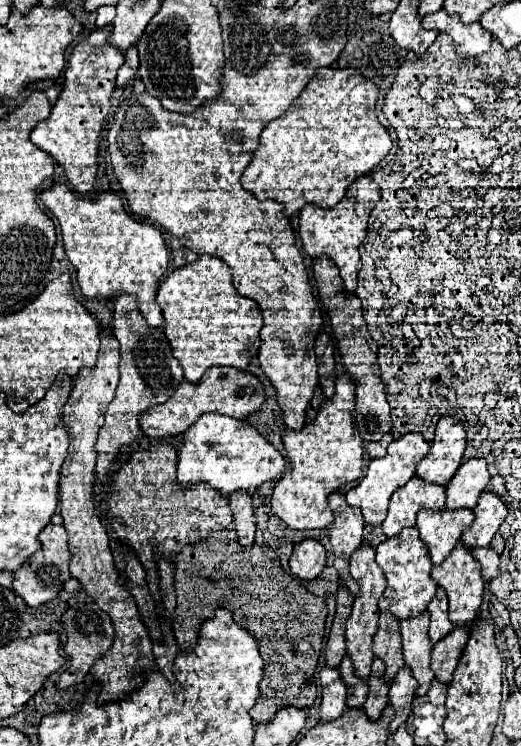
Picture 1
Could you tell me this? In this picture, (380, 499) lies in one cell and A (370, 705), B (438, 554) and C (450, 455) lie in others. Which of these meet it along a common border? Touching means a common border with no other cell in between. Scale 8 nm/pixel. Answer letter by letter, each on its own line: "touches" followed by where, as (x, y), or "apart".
A: apart
B: apart
C: touches (422, 459)

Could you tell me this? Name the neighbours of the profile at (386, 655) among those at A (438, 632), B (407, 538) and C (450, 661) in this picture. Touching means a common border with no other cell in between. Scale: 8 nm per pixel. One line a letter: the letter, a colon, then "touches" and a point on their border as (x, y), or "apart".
A: apart
B: touches (391, 614)
C: apart

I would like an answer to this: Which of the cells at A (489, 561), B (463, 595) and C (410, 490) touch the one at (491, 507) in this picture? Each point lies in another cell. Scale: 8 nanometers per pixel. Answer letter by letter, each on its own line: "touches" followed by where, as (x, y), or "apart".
A: touches (480, 546)
B: touches (465, 545)
C: apart

